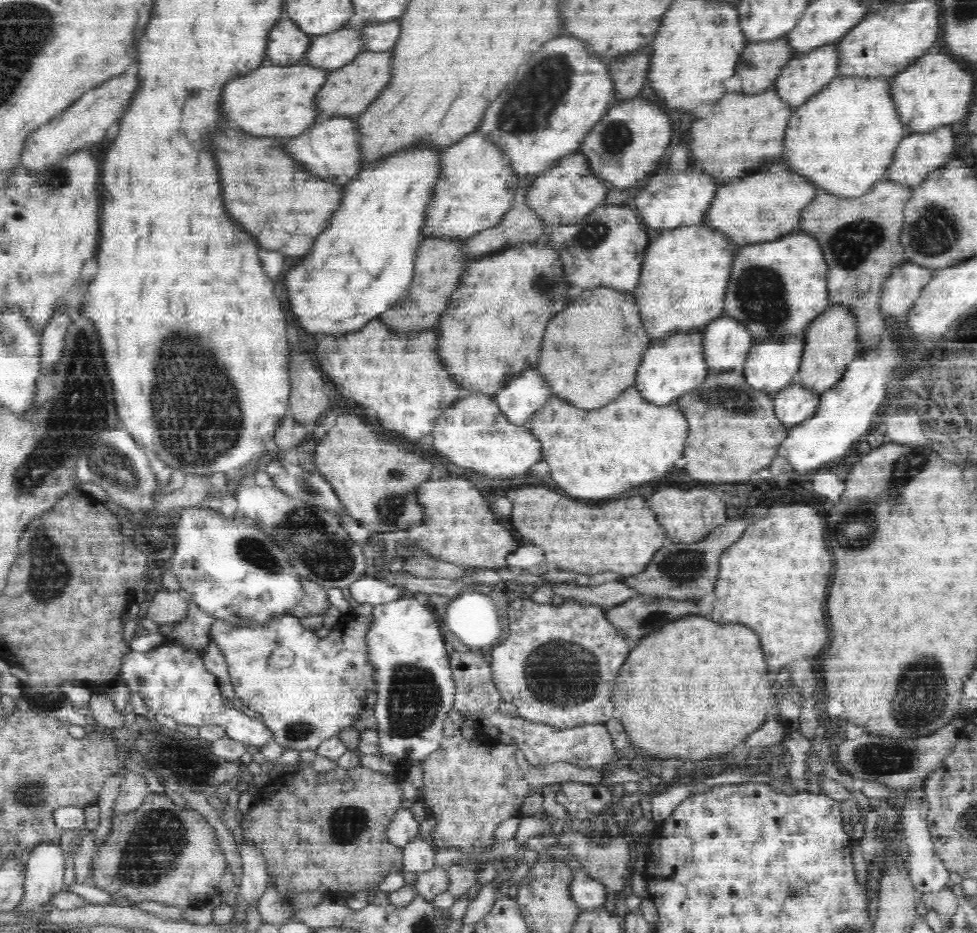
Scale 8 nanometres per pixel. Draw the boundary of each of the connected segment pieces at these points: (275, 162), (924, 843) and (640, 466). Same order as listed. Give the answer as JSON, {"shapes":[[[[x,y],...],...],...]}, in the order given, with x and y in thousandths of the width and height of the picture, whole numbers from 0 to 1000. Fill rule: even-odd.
{"shapes":[[[[227,133],[217,148],[217,161],[223,171],[233,229],[262,253],[268,266],[285,268],[292,274],[313,274],[325,249],[334,244],[342,223],[346,223],[350,202],[309,182],[285,148],[242,144]]],[[[945,840],[936,842],[936,845],[929,845],[925,850],[927,851],[928,859],[922,870],[923,880],[921,889],[925,893],[927,905],[929,906],[927,929],[937,955],[940,960],[943,960],[968,951],[968,946],[972,943],[971,932],[957,912],[957,905],[955,904],[949,882],[950,859],[945,848]]],[[[643,416],[628,431],[608,442],[598,442],[567,424],[545,445],[539,457],[542,457],[542,463],[555,476],[557,493],[565,502],[563,508],[565,514],[579,527],[579,532],[594,536],[626,534],[641,527],[647,521],[680,510],[692,497],[692,493],[698,491],[704,467],[704,454],[694,435],[691,433],[673,435],[661,431],[657,429],[657,423],[651,416]]]]}

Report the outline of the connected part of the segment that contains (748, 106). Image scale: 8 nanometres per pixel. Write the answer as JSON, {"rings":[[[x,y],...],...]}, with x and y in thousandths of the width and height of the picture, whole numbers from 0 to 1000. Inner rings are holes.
{"rings":[[[792,92],[778,100],[745,100],[731,114],[725,126],[708,133],[706,159],[712,178],[741,197],[745,191],[759,191],[788,174],[798,174],[805,133],[813,116],[800,109]]]}

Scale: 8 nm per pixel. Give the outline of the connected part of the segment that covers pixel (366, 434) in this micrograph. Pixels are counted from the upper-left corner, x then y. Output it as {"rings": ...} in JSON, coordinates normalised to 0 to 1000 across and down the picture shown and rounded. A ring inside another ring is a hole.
{"rings":[[[350,444],[344,450],[344,457],[336,462],[336,465],[328,472],[323,480],[323,499],[325,504],[336,512],[342,527],[354,542],[356,551],[366,561],[379,568],[381,572],[401,571],[420,567],[434,557],[434,543],[426,538],[426,525],[428,519],[436,517],[442,508],[442,495],[416,484],[414,480],[401,476],[399,472],[393,472],[389,465],[385,465],[379,457],[371,452],[364,444]]]}

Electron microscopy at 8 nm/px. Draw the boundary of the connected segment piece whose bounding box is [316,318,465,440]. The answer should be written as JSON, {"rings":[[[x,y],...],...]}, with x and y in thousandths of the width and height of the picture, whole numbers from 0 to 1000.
{"rings":[[[385,341],[366,356],[328,358],[323,365],[328,394],[346,418],[354,427],[379,435],[393,459],[403,461],[418,472],[440,465],[446,448],[476,421],[471,420],[469,411],[461,407],[461,401],[456,403],[456,397],[448,386],[447,354],[407,357]]]}

